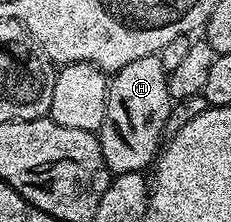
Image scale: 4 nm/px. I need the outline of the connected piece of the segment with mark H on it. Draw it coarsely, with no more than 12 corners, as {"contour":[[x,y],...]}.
{"contour":[[158,55],[110,78],[97,130],[112,174],[156,160],[173,104]]}

